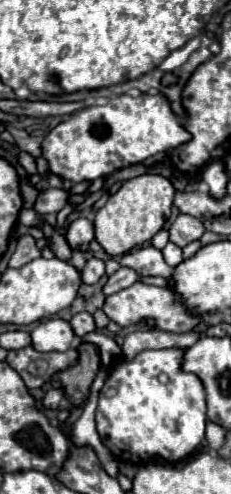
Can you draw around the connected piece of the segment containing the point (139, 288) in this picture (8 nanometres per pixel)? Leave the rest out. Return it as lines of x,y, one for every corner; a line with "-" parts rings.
141,281
133,283
131,287
127,289
121,289
113,295
109,295
105,299
105,305
103,305
103,311
105,315
119,323
121,327
129,327
129,325
135,325
139,319
147,319
147,317
153,317
157,321
157,327
163,329
163,331
171,331
171,333
187,333
193,329
193,325
199,321
199,315
195,313
187,313
185,307
183,307
183,301
179,295
175,295
169,287
157,287
157,285
145,285

